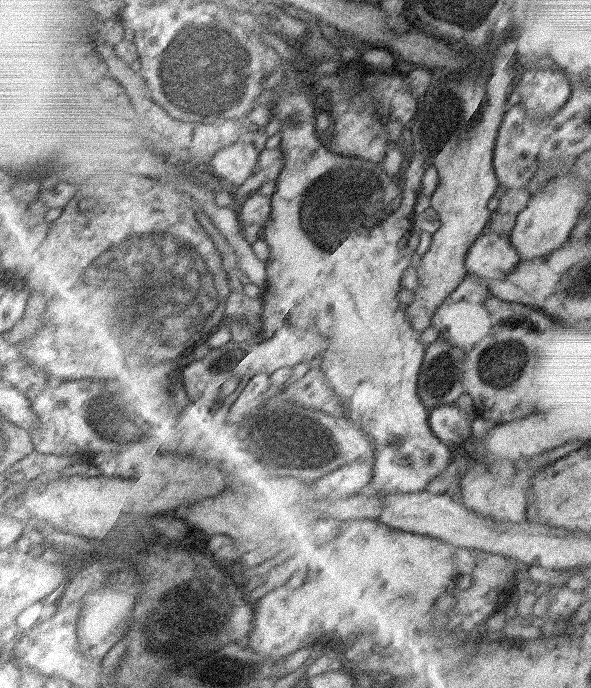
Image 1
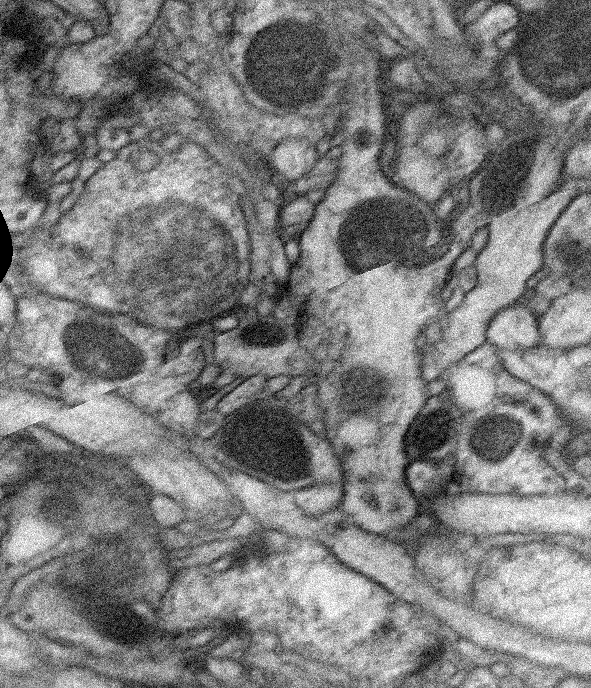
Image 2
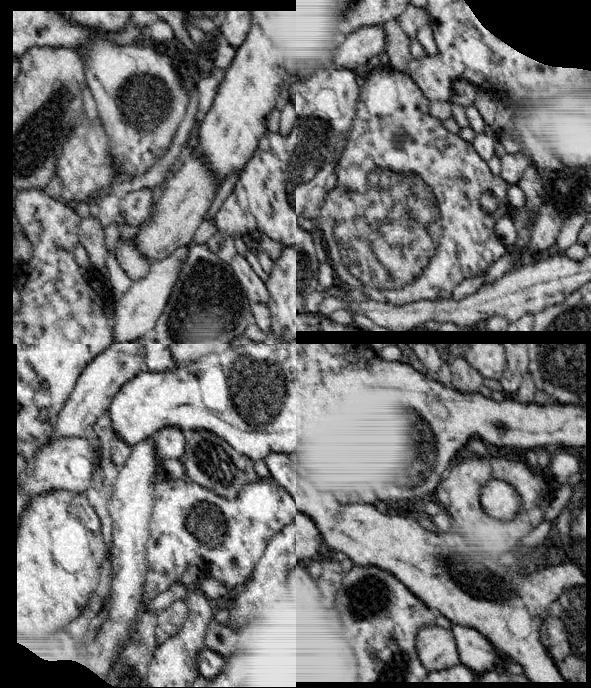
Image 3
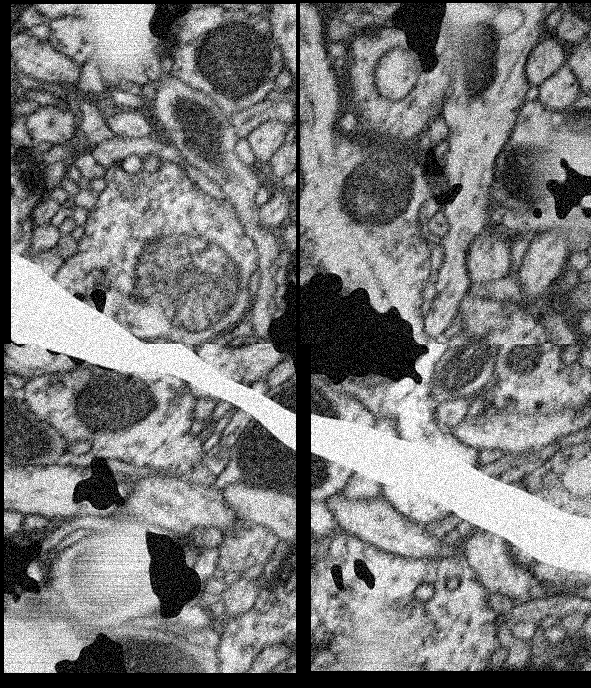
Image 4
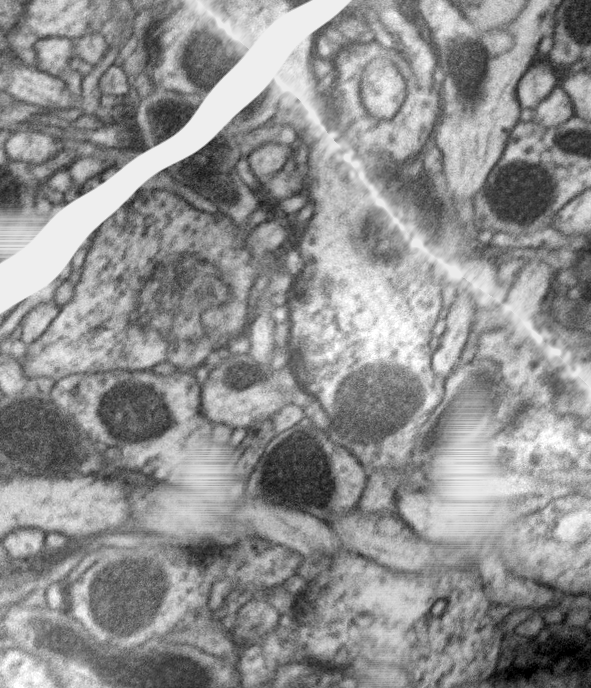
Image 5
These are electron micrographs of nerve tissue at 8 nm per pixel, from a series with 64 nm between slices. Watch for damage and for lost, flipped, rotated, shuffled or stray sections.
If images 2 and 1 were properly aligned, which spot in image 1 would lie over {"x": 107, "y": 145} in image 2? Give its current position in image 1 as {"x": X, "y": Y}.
{"x": 52, "y": 204}

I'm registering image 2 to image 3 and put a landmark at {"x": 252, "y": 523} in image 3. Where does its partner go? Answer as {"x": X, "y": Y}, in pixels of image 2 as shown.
{"x": 495, "y": 393}

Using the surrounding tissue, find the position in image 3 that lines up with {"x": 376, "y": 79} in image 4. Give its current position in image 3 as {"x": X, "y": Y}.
{"x": 504, "y": 481}

